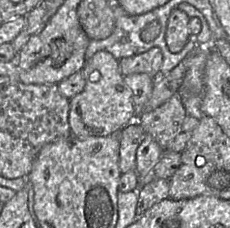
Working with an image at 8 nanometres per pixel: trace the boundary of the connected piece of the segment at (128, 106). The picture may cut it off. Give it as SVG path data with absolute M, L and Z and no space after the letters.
M106 51L96 52L87 60L83 75L83 90L70 99L69 126L72 136L77 138L105 137L118 133L135 119L132 94L119 70L118 60Z

